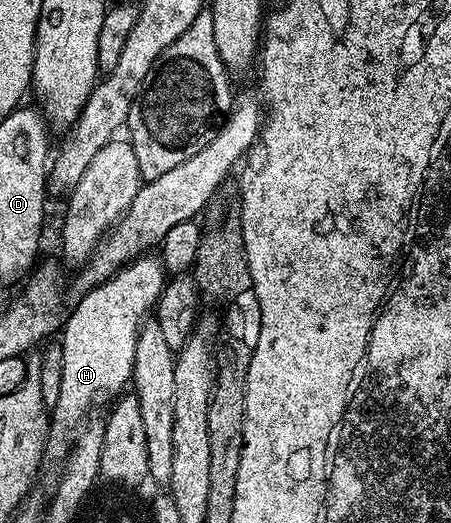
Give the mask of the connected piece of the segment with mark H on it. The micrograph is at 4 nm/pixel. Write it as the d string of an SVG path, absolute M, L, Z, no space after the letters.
M147 253L131 260L100 287L78 296L76 303L79 304L69 311L61 328L61 394L57 396L57 405L49 411L45 452L48 460L66 459L91 407L105 402L107 398L110 400L118 396L130 384L133 349L137 349L139 328L142 327L143 320L154 312L164 282L162 262L154 254Z

